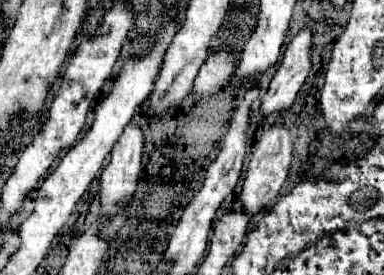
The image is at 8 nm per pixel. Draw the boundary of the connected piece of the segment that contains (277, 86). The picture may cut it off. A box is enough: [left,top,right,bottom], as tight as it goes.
[261,27,313,117]

